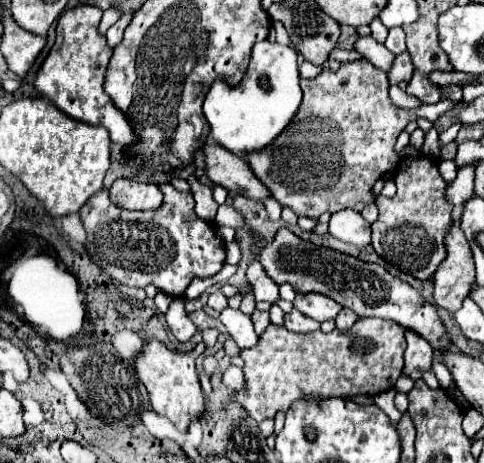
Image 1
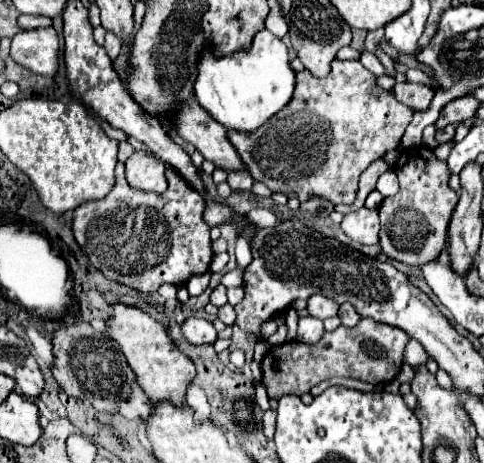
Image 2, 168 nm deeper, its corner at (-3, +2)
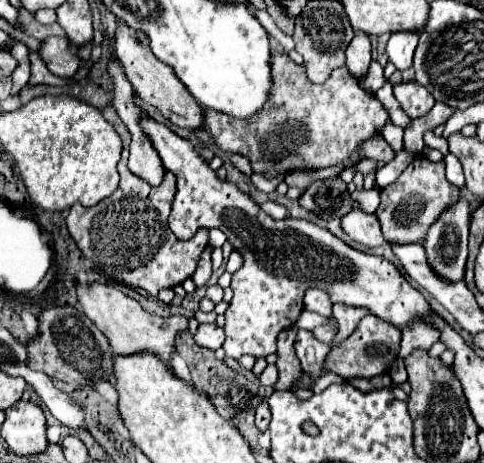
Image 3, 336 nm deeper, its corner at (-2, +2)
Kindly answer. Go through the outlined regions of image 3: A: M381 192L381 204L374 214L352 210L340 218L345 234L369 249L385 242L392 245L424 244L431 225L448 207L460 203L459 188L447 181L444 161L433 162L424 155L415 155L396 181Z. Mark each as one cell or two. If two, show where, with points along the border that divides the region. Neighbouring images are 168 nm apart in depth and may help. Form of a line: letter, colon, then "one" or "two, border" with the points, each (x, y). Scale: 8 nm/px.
A: two, border (374, 213), (379, 227), (385, 241)

